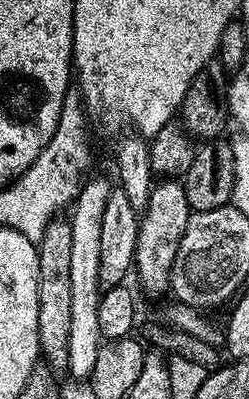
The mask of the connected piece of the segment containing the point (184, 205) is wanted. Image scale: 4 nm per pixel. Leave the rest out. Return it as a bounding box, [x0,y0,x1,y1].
[133,177,191,295]

